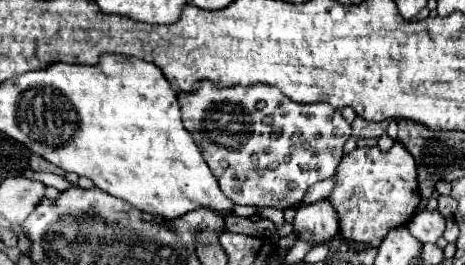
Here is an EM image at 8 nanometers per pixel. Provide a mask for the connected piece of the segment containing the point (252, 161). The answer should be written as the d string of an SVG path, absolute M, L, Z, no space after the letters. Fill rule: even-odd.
M204 81L196 93L178 95L184 127L192 133L196 145L212 175L218 179L220 189L236 205L252 207L274 207L288 209L302 201L306 189L318 181L330 179L342 159L342 147L352 135L350 123L342 117L340 109L328 103L296 103L290 101L282 91L270 85L252 87L232 87L218 89L210 81Z

